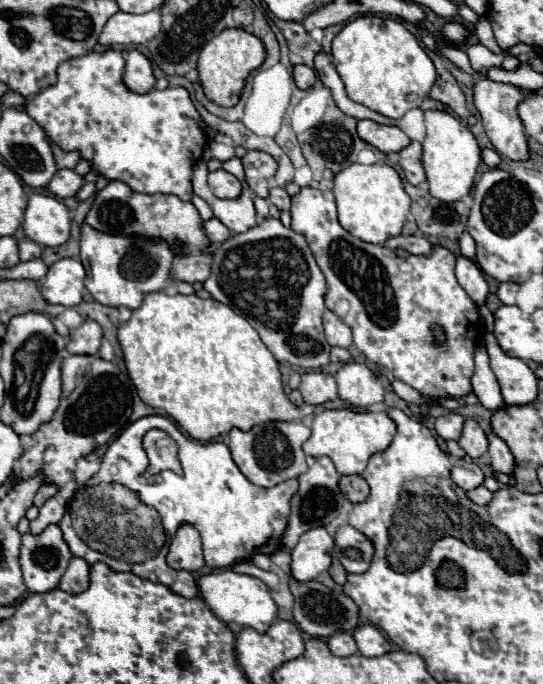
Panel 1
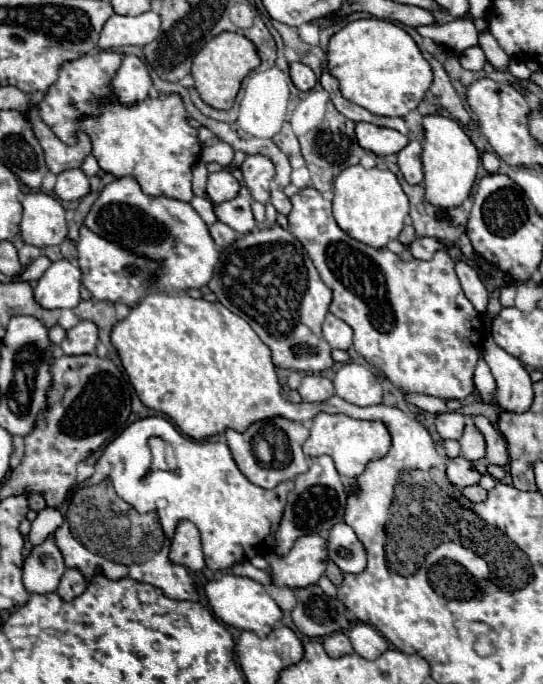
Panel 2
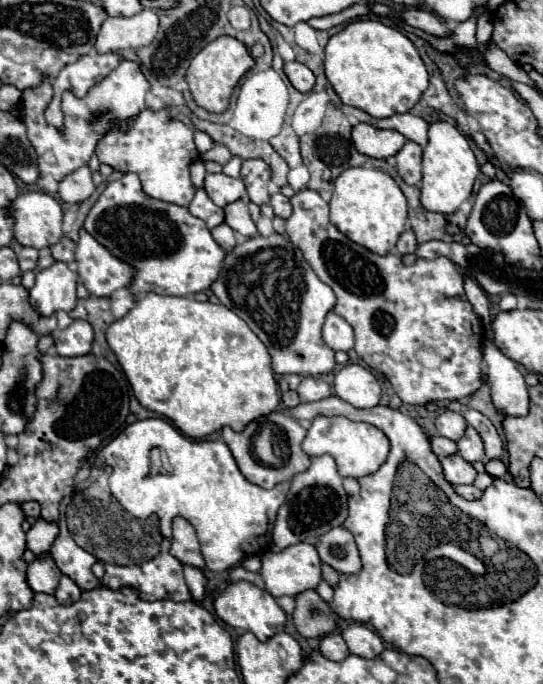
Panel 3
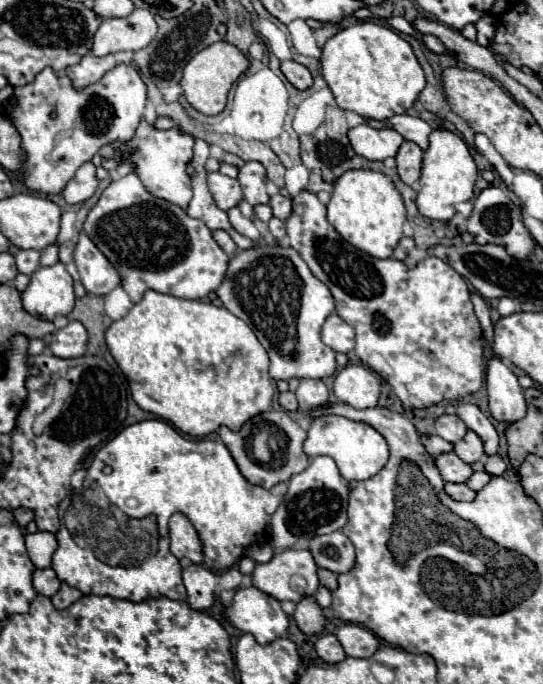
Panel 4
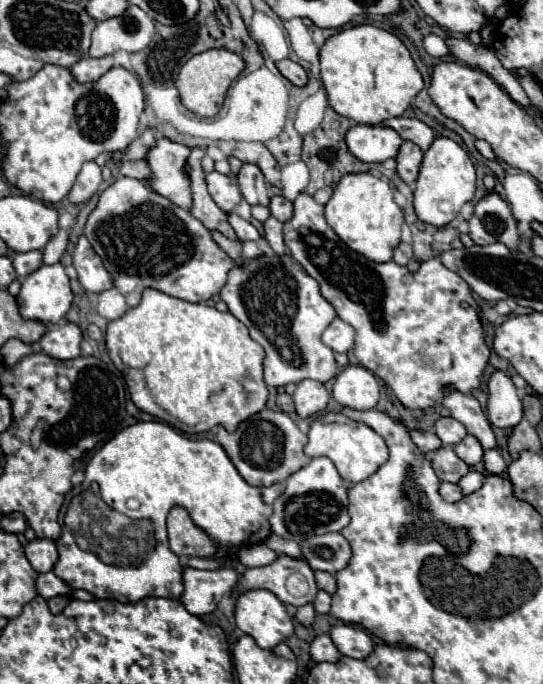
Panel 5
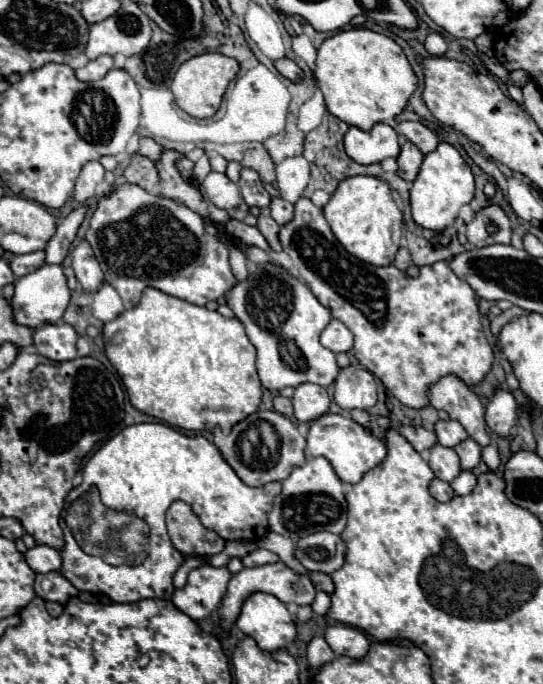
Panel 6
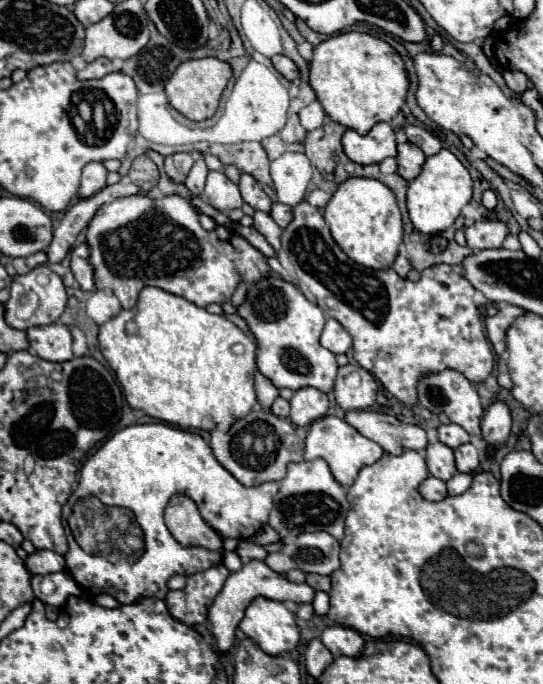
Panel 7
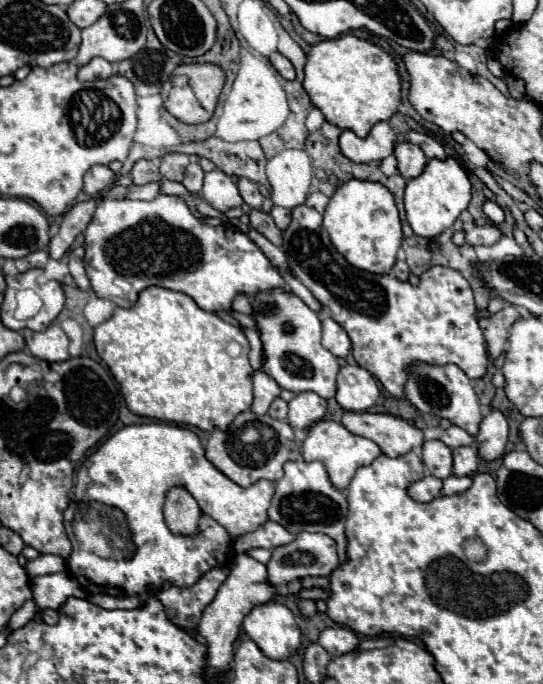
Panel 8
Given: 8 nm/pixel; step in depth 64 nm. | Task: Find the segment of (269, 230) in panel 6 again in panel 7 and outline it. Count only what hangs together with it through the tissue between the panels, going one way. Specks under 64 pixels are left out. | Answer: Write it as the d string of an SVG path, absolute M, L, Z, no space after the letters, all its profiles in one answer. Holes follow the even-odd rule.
M256 212L254 214L254 228L270 242L272 248L276 248L276 252L280 250L280 234L282 234L282 228L270 218L270 214Z

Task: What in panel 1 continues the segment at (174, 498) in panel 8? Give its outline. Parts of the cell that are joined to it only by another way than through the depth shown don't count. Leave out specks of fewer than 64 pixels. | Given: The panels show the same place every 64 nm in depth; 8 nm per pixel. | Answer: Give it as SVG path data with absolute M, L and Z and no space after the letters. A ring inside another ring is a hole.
M184 524L184 526L178 528L176 536L170 542L166 562L168 562L170 568L188 570L188 572L200 570L204 566L200 534L198 534L198 530L194 526Z

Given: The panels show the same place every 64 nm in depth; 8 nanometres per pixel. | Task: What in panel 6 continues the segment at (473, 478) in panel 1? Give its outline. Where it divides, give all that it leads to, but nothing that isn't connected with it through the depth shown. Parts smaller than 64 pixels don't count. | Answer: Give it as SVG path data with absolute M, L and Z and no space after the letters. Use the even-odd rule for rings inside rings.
M436 444L432 450L430 450L430 460L428 460L432 472L436 474L438 480L446 480L446 482L452 482L460 472L460 458L456 456L454 448L446 448L446 446L440 446Z

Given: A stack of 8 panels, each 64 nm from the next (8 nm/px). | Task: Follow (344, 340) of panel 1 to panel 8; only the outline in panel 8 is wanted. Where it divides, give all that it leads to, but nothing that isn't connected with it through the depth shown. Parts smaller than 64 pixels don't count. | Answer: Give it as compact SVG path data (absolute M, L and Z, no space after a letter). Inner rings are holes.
M328 316L322 318L322 346L330 350L334 356L342 356L342 358L346 358L352 348L352 342L344 332L344 328Z

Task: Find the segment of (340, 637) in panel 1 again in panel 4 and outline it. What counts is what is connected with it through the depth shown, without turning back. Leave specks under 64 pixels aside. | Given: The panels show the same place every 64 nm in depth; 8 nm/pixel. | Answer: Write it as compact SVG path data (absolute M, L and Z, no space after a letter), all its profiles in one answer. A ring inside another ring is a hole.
M324 634L324 636L318 638L318 642L316 642L316 654L318 654L322 660L330 662L330 664L342 662L342 660L346 658L344 648L342 648L342 644L336 640L334 634Z

